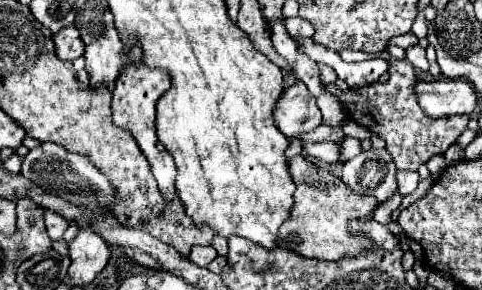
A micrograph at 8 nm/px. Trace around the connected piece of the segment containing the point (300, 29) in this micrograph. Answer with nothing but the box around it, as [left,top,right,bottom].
[285,17,313,37]

